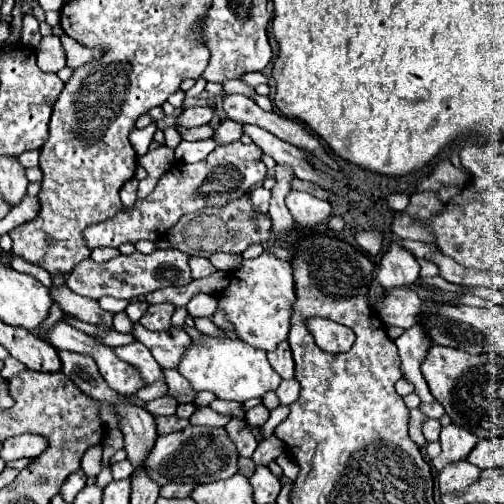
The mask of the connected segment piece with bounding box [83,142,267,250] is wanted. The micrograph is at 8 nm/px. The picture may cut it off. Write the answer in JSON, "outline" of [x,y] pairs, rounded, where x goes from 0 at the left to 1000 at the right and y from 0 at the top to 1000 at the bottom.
{"outline":[[[462,282],[450,290],[427,294],[407,317],[387,321],[387,325],[367,325],[367,321],[347,321],[335,341],[327,341],[308,377],[288,393],[272,397],[260,417],[232,421],[224,433],[173,448],[165,456],[169,484],[185,492],[200,488],[224,488],[236,492],[240,484],[272,484],[276,476],[315,476],[315,468],[335,456],[339,448],[351,444],[351,437],[367,425],[391,421],[407,409],[442,409],[458,393],[470,397],[494,381],[498,369],[522,361],[526,353],[526,325],[518,317],[522,302],[506,286],[478,286]]]}

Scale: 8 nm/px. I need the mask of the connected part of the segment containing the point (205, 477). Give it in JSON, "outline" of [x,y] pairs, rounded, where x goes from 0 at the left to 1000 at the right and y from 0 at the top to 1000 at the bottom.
{"outline":[[[371,845],[363,857],[343,857],[312,869],[308,889],[292,909],[292,944],[308,952],[315,964],[335,956],[355,960],[399,960],[458,948],[470,937],[470,889],[450,869],[442,849],[411,849],[411,845]]]}

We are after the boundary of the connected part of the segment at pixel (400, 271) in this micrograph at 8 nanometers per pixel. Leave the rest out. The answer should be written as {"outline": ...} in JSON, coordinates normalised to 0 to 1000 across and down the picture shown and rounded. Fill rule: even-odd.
{"outline":[[[776,484],[752,524],[748,560],[764,575],[776,575],[792,567],[815,567],[827,560],[827,552],[831,552],[831,520],[823,516],[823,508],[812,496]]]}

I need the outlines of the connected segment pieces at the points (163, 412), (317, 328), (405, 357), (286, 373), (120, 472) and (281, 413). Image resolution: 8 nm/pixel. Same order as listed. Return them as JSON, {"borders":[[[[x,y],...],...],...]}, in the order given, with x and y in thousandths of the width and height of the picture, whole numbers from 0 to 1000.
{"borders":[[[[331,782],[331,786],[319,786],[319,790],[312,790],[312,794],[288,798],[288,810],[292,810],[304,825],[335,825],[335,821],[347,821],[351,794]]],[[[617,631],[617,635],[609,635],[609,651],[625,667],[629,687],[637,694],[657,698],[657,702],[688,698],[704,679],[700,655],[688,651],[688,647],[677,647],[677,643],[661,639],[661,635]]],[[[819,647],[819,651],[804,655],[784,675],[784,683],[788,683],[792,706],[796,706],[800,750],[823,766],[823,782],[835,790],[835,802],[859,802],[863,790],[855,786],[855,778],[851,778],[847,762],[843,762],[843,750],[839,750],[839,742],[831,734],[855,679],[847,675],[847,667],[835,659],[831,647]]],[[[558,679],[542,698],[530,698],[530,710],[534,710],[534,722],[546,730],[546,738],[573,754],[573,750],[585,750],[585,718],[581,718],[581,706],[577,706],[577,690],[573,690],[573,679]]],[[[244,913],[244,917],[232,917],[220,925],[220,940],[228,952],[248,952],[260,944],[260,937],[264,937],[264,925],[256,913]]],[[[550,806],[546,813],[538,813],[538,825],[534,825],[530,841],[518,849],[518,857],[522,857],[522,869],[530,869],[534,861],[542,861],[546,845],[550,845],[554,837],[562,837],[562,833],[569,829],[569,821],[573,821],[573,810],[569,810],[569,806]]]]}

